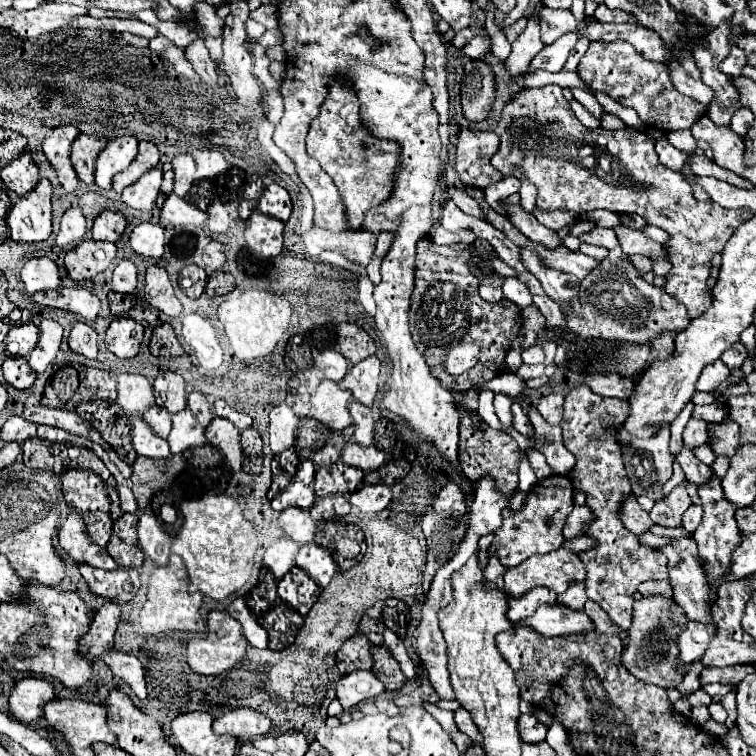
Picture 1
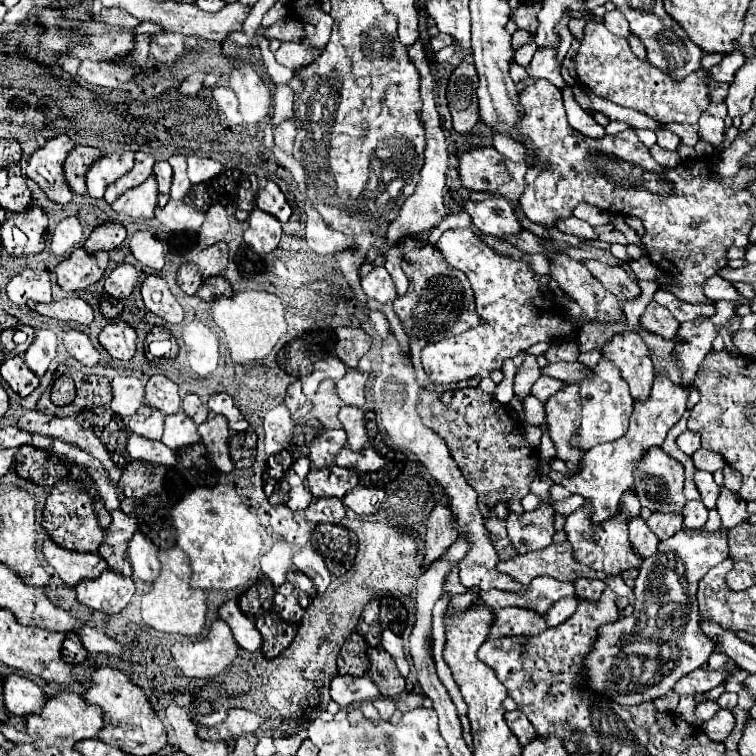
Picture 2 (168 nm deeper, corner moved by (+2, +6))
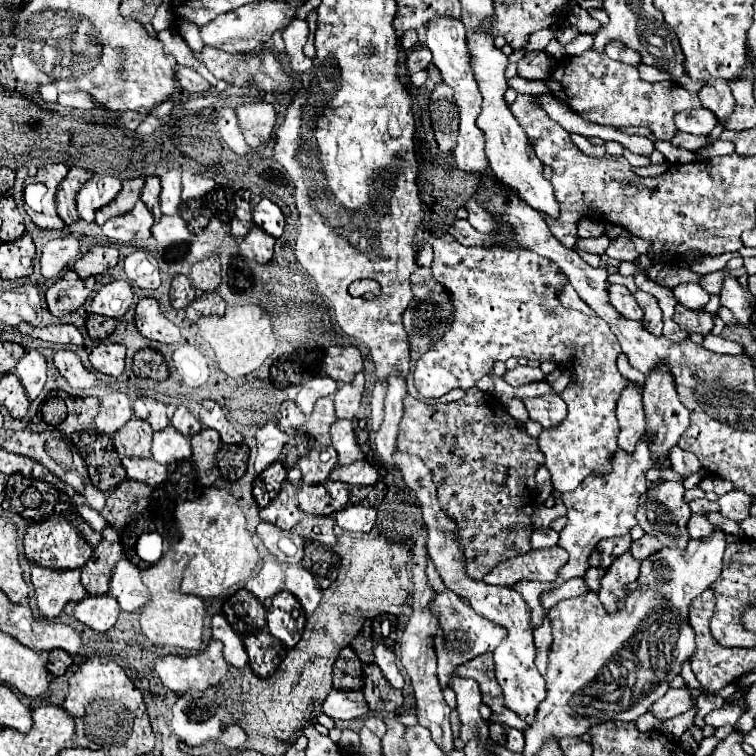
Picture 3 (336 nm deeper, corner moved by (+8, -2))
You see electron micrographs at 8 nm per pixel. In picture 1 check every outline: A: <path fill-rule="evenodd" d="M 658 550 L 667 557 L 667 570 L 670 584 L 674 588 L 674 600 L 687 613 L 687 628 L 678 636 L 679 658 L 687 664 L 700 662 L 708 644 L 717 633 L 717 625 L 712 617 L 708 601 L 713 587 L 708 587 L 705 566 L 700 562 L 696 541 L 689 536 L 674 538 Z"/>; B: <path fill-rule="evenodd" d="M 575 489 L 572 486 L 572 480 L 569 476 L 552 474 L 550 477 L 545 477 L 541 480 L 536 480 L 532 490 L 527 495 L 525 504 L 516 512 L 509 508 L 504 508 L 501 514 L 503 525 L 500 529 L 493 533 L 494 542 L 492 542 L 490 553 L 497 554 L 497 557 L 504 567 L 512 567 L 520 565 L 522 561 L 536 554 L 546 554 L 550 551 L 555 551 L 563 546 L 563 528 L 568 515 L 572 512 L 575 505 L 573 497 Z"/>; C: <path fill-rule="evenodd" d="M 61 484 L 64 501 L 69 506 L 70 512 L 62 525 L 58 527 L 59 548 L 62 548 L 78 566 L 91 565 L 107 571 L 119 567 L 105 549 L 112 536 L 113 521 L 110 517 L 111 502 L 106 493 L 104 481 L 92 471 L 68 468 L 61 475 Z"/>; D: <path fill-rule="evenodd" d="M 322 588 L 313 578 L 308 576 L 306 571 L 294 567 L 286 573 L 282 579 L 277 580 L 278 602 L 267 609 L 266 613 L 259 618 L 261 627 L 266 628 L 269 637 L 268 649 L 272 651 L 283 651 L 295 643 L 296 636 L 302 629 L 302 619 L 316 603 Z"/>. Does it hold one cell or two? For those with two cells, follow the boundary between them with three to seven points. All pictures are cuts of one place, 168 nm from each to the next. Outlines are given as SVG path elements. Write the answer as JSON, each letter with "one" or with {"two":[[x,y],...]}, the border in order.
{"A":{"two":[[688,620],[702,621],[716,628]]},"B":"one","C":{"two":[[70,508],[73,507],[80,515],[85,532],[89,538],[95,544],[104,548]]},"D":{"two":[[279,600],[281,599],[289,605],[302,618]]}}

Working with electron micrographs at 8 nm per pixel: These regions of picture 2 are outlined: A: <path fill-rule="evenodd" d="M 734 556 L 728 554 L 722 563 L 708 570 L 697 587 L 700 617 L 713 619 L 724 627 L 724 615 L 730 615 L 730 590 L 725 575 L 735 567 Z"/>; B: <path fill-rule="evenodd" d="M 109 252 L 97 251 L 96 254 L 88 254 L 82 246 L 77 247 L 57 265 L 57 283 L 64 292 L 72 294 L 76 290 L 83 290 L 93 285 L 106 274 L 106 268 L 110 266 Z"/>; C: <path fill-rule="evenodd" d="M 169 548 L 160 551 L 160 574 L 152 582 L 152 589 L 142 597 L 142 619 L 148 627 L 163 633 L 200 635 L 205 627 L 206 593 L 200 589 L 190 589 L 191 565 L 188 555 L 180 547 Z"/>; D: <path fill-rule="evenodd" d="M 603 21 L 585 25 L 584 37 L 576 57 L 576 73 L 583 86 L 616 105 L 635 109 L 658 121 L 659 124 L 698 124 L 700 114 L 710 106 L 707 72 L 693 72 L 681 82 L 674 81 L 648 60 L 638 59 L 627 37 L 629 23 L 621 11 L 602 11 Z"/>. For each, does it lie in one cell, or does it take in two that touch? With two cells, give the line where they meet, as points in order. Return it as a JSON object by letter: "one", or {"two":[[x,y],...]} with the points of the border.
{"A":"one","B":"one","C":"one","D":{"two":[[600,22],[612,32],[623,35],[626,38]]}}

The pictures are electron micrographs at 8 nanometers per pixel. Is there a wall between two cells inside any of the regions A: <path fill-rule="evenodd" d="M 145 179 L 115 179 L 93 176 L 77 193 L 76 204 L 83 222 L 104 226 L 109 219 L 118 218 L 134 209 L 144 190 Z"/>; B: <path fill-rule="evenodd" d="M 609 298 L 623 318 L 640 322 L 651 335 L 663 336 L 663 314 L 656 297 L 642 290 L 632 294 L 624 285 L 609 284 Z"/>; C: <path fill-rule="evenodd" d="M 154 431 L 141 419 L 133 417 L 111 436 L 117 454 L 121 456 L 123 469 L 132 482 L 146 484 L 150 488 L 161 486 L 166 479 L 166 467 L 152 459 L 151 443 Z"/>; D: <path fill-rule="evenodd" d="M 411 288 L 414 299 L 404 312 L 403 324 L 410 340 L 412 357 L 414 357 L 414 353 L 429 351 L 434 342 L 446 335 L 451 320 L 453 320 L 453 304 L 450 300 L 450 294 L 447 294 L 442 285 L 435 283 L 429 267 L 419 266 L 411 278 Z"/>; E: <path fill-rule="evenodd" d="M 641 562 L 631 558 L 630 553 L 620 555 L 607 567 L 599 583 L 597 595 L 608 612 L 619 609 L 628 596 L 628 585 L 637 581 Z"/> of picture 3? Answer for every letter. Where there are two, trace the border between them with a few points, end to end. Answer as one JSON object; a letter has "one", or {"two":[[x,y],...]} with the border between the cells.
{"A":{"two":[[121,182],[120,188],[112,200],[94,214],[95,221]]},"B":{"two":[[634,294],[634,301],[643,313],[643,323]]},"C":{"two":[[121,458],[136,458],[151,458]]},"D":"one","E":"one"}

